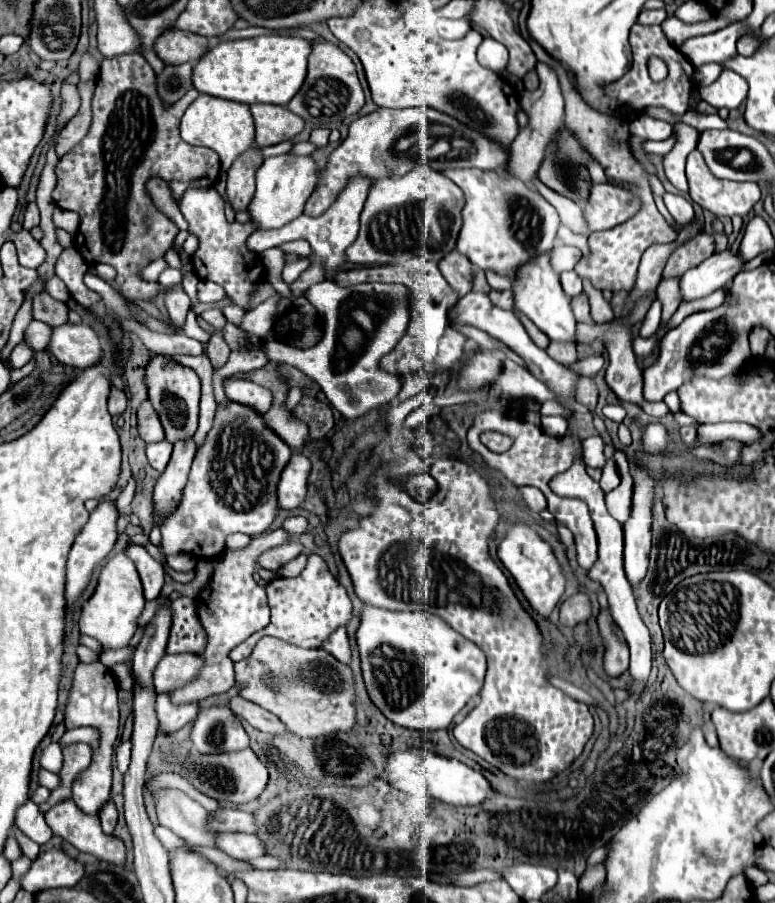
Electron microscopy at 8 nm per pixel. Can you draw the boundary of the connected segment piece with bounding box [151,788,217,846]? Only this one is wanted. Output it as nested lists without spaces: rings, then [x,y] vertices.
[[[157,788],[151,792],[151,796],[155,800],[161,826],[173,830],[189,844],[215,846],[213,838],[217,832],[205,830],[207,810],[199,802],[189,798],[185,792],[173,788]]]

